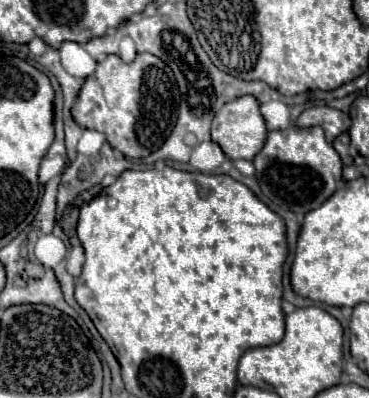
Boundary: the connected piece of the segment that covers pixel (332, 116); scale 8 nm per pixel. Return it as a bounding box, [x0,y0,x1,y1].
[297,107,349,143]

